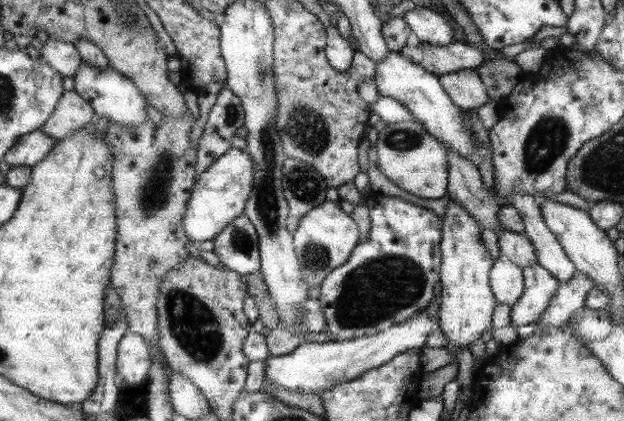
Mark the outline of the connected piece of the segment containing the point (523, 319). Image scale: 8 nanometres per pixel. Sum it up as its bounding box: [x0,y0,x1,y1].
[510,262,558,328]

